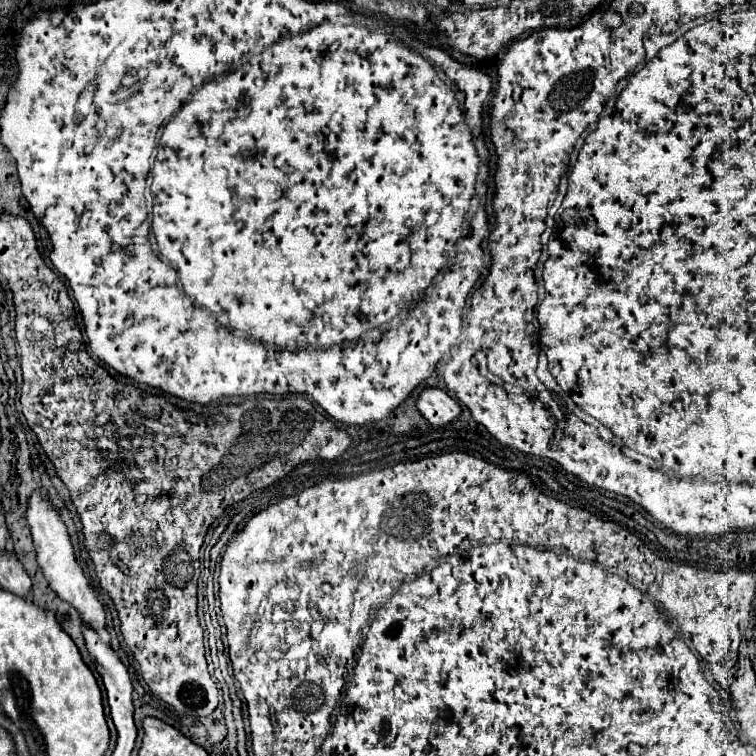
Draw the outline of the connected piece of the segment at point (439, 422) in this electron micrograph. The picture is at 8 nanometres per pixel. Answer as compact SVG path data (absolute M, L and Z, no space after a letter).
M427 387L421 391L417 399L417 409L433 427L443 427L461 413L459 403L453 397L449 397L443 389L435 387Z

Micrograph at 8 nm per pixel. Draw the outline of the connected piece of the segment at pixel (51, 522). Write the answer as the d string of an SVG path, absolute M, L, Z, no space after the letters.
M35 491L29 495L29 507L27 507L27 523L31 527L31 535L33 535L33 543L35 543L35 551L37 551L37 561L43 569L45 579L49 581L51 589L67 603L71 603L83 617L85 623L89 623L89 627L93 627L95 631L105 627L105 611L103 605L99 603L89 579L83 575L81 565L75 559L75 549L71 545L71 537L67 533L65 523L61 521L57 509L53 507L53 503L49 501L49 497L41 495L41 491Z

